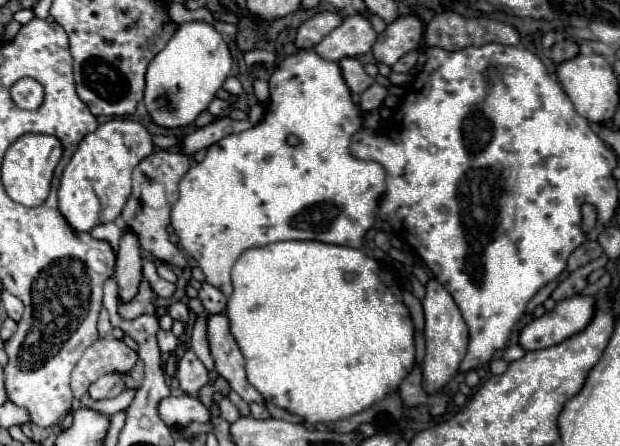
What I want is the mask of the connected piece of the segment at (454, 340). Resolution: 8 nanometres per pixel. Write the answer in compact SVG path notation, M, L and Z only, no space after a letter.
M429 279L425 289L427 289L427 293L423 299L423 311L425 311L427 353L423 359L423 389L427 393L435 393L445 383L449 383L449 379L457 373L457 367L467 351L469 335L467 335L467 325L461 317L461 311L457 309L449 291L437 279Z

